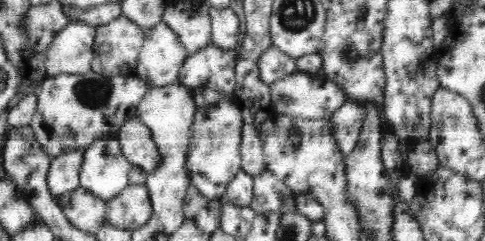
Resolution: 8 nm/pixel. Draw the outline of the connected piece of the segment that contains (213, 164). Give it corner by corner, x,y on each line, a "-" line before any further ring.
232,97
207,109
198,106
184,167
190,185
209,201
224,199
229,182
242,170
240,145
244,125
243,114

